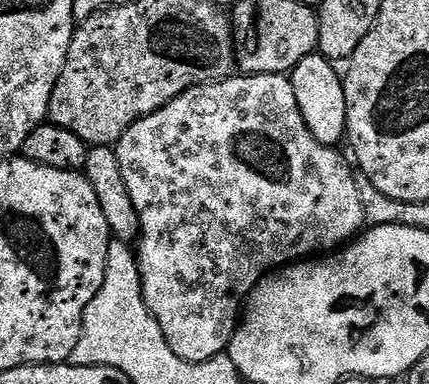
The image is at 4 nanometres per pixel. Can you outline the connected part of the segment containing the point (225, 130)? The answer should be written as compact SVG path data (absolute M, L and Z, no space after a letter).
M279 73L233 75L225 81L194 85L158 111L134 122L124 132L122 139L116 142L114 148L118 155L118 167L122 167L122 179L126 179L126 191L130 191L130 199L134 199L134 211L138 211L140 220L140 249L138 247L135 250L135 255L140 268L140 286L144 302L150 315L154 315L158 327L162 327L162 335L170 351L174 351L178 359L186 359L190 363L209 361L227 350L242 316L242 306L260 278L267 277L277 269L283 269L285 265L311 258L321 251L339 250L347 246L366 225L353 166L344 162L339 148L323 145L318 143L318 139L314 139L314 135L302 119L302 111L298 111L298 99L294 95L291 80Z

